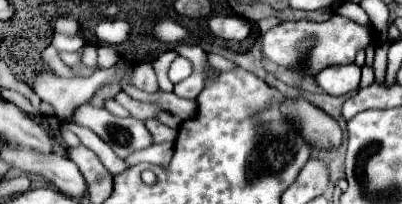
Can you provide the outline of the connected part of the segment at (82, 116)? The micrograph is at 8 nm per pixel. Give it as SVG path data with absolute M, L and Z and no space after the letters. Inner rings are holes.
M82 105L72 113L72 117L68 117L68 121L92 129L120 159L152 145L152 133L146 129L144 121L136 121L132 117L120 119L110 115L106 109Z

